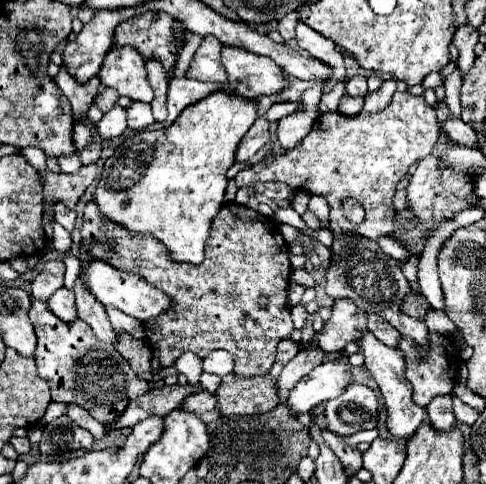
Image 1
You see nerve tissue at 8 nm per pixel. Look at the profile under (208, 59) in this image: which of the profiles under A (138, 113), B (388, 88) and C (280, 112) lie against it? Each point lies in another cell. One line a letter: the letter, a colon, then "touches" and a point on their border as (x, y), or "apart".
A: apart
B: apart
C: apart

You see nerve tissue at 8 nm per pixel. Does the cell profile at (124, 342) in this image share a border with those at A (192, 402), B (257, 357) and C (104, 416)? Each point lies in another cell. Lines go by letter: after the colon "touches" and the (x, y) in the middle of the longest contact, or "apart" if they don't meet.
A: apart
B: touches (149, 344)
C: touches (130, 366)

